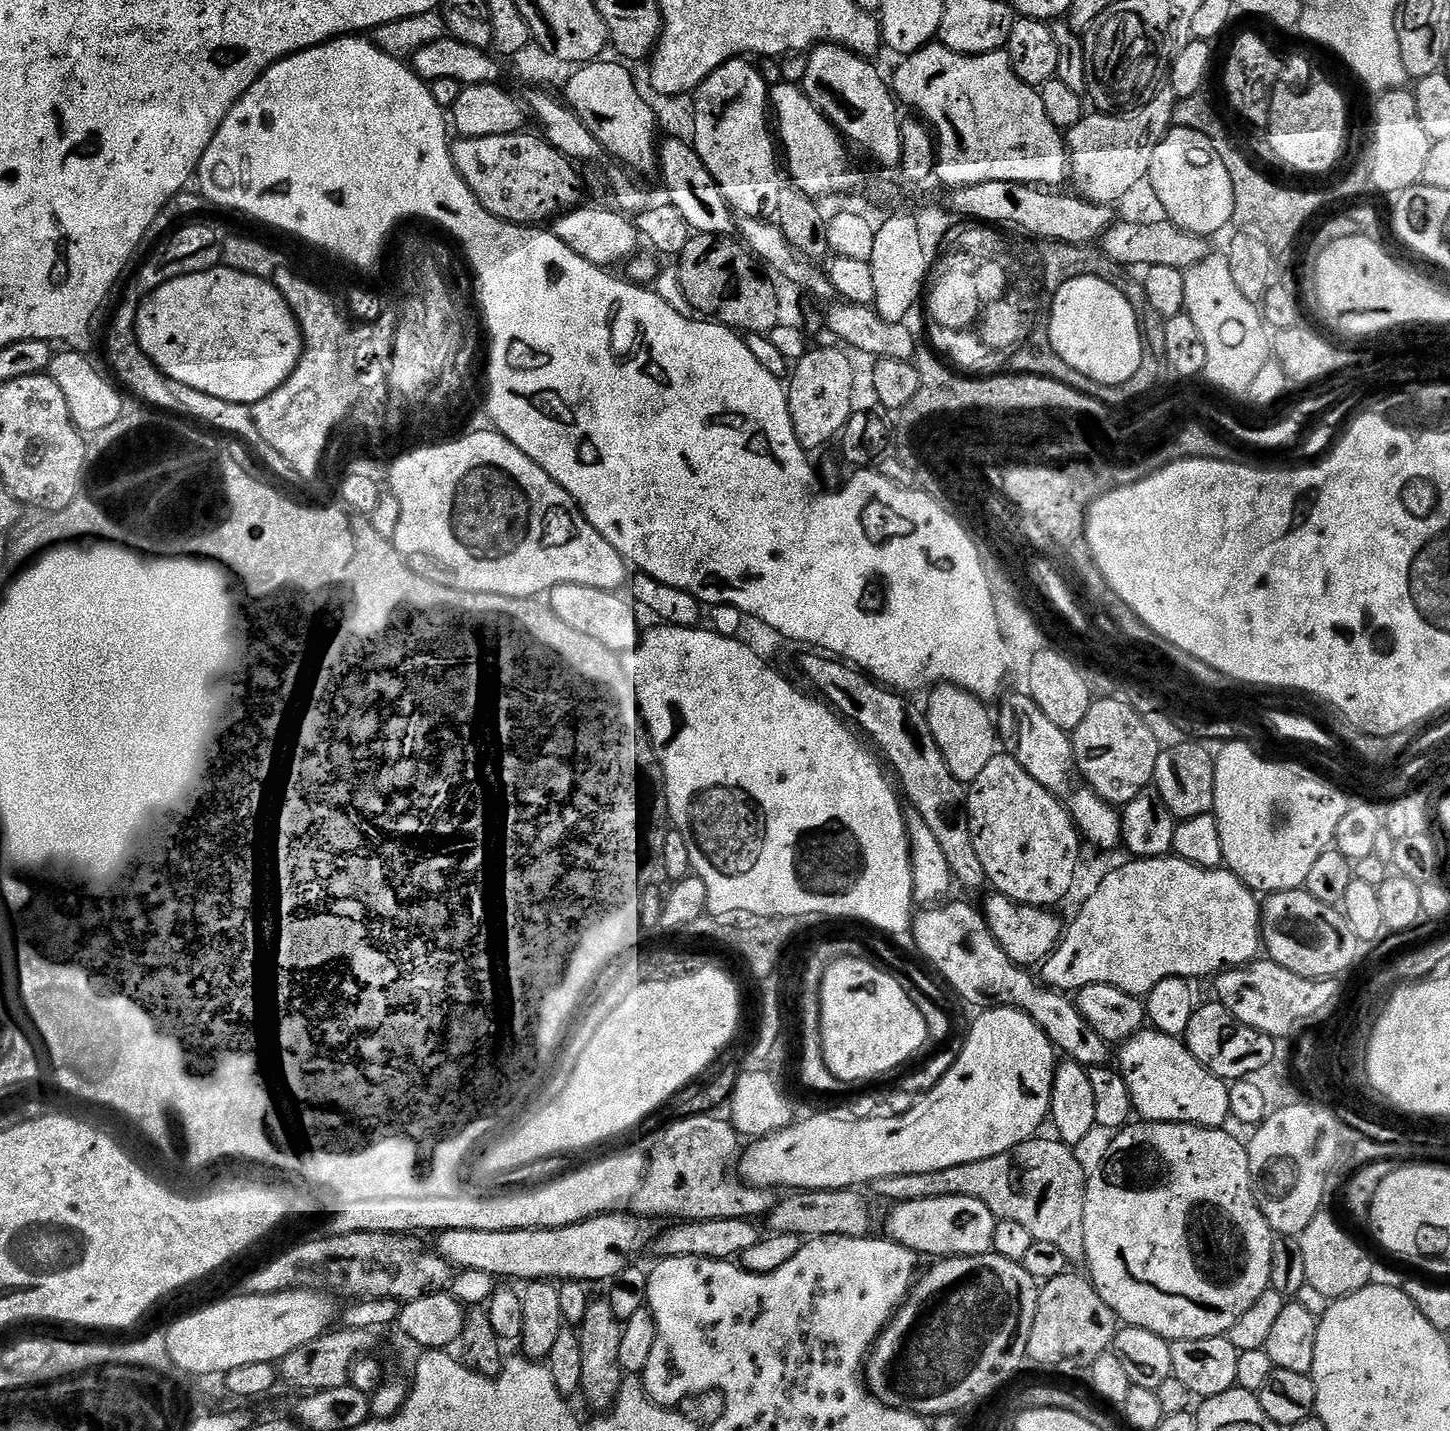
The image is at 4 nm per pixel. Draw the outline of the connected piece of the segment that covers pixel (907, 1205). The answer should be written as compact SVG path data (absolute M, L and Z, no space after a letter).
M939 1196L902 1202L891 1211L884 1224L887 1239L906 1246L921 1257L986 1256L993 1251L997 1218L990 1206L978 1202L978 1198Z

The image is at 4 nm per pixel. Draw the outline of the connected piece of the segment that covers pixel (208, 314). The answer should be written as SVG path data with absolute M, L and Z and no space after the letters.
M225 266L207 269L202 273L186 274L182 278L174 278L158 289L154 289L140 305L140 312L136 315L136 337L142 350L156 363L156 368L159 372L163 372L169 381L193 387L194 390L213 395L214 398L224 399L228 403L249 406L261 402L270 394L274 394L291 378L299 364L304 346L303 334L300 332L300 324L296 321L296 315L290 310L286 298L282 298L282 294L276 289L275 283L271 279L256 277L250 273L239 272Z

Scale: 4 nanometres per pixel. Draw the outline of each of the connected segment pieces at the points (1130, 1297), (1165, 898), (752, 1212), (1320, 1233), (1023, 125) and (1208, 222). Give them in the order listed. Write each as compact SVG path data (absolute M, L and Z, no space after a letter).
M1132 1122L1128 1127L1121 1128L1115 1133L1116 1136L1108 1144L1108 1153L1104 1156L1104 1161L1100 1164L1100 1169L1089 1175L1088 1187L1084 1190L1084 1225L1086 1226L1086 1254L1084 1260L1088 1269L1087 1275L1090 1277L1092 1284L1098 1290L1098 1294L1102 1298L1102 1302L1106 1302L1106 1306L1110 1306L1110 1310L1114 1310L1117 1321L1123 1322L1129 1328L1141 1328L1142 1330L1150 1330L1150 1334L1158 1334L1162 1339L1169 1342L1174 1340L1189 1340L1190 1338L1214 1338L1227 1334L1234 1322L1238 1322L1238 1318L1242 1318L1242 1314L1246 1314L1246 1310L1250 1310L1250 1306L1254 1306L1254 1302L1258 1302L1258 1298L1262 1298L1262 1294L1270 1286L1271 1282L1271 1260L1272 1260L1272 1244L1274 1241L1274 1233L1270 1222L1266 1222L1266 1218L1262 1214L1262 1210L1256 1201L1256 1195L1252 1189L1252 1175L1250 1174L1250 1162L1248 1161L1248 1149L1243 1143L1240 1144L1234 1137L1228 1133L1228 1130L1219 1128L1200 1128L1196 1124L1153 1124L1151 1122Z
M1175 854L1149 860L1132 858L1127 862L1129 864L1101 878L1100 885L1089 894L1072 925L1063 929L1062 939L1051 956L1039 965L1039 979L1047 987L1075 994L1091 984L1109 984L1144 998L1151 988L1162 982L1162 978L1211 977L1250 964L1261 955L1261 901L1257 893L1247 888L1227 867L1200 868Z
M709 1114L681 1116L673 1121L653 1146L652 1157L647 1157L644 1181L631 1198L631 1211L640 1218L676 1216L672 1218L680 1222L767 1217L777 1197L769 1189L753 1188L735 1175L727 1176L728 1167L737 1163L742 1152L742 1137L731 1119Z
M1321 1210L1298 1237L1306 1266L1307 1284L1324 1294L1329 1302L1341 1300L1373 1283L1372 1260L1368 1252L1328 1213Z
M933 42L914 54L903 57L899 63L896 73L890 76L890 87L898 97L901 105L909 104L916 111L913 113L926 121L936 142L936 170L934 176L937 181L940 179L942 183L949 184L949 189L955 190L981 184L982 182L1014 182L1015 184L1031 184L1033 186L1060 186L1063 180L1067 181L1069 179L1070 153L1065 137L1062 135L1061 129L1056 128L1054 122L1050 122L1050 117L1046 114L1046 106L1042 106L1039 91L1033 85L1022 82L1022 78L1018 78L1018 74L1014 74L1007 51L1001 50L978 54L977 56L967 56L950 50L942 43Z
M1177 127L1169 130L1154 150L1148 180L1166 208L1168 219L1183 232L1212 238L1215 232L1233 223L1234 182L1230 182L1230 170L1226 170L1226 162L1218 158L1218 150L1214 150L1210 138L1198 130Z

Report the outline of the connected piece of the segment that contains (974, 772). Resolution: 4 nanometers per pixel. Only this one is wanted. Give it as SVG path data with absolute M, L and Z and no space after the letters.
M938 684L927 696L930 734L934 734L934 742L938 742L938 750L942 750L946 766L950 766L950 774L954 774L960 784L971 786L990 763L990 758L998 754L998 733L993 717L988 717L985 701L953 684Z

